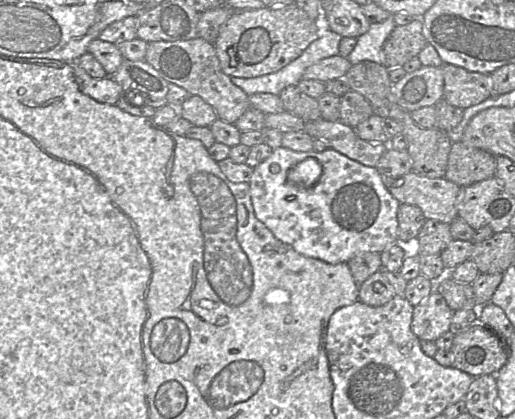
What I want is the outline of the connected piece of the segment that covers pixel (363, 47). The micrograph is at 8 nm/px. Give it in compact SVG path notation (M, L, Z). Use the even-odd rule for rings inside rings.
M392 16L383 22L371 23L368 31L357 38L357 43L347 59L352 65L361 61L372 61L384 66L386 57L383 45L395 27Z

